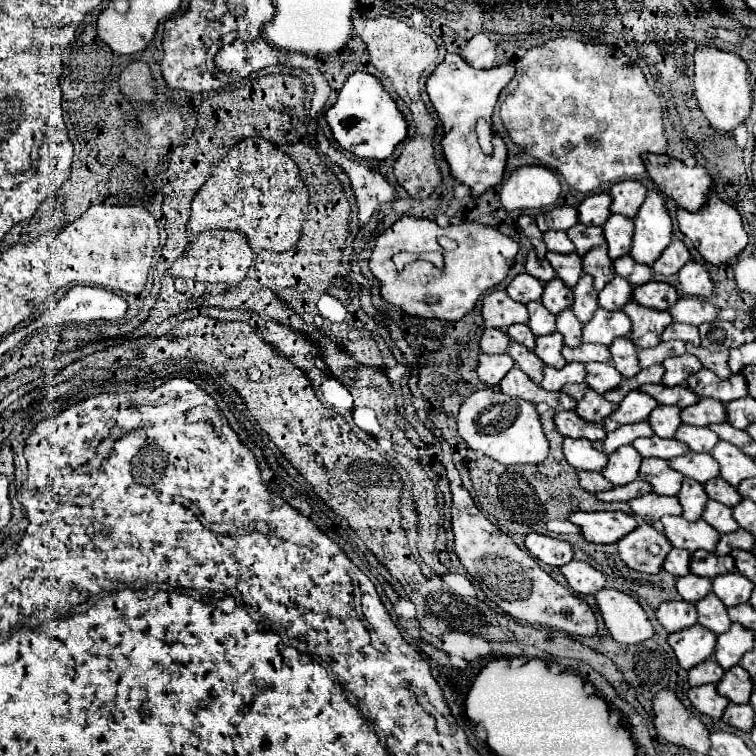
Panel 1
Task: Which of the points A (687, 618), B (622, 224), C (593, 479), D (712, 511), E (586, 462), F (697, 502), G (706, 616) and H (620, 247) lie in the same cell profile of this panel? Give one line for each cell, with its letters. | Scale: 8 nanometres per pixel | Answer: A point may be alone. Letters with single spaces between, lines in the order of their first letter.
A
B H
C
D
E
F
G

